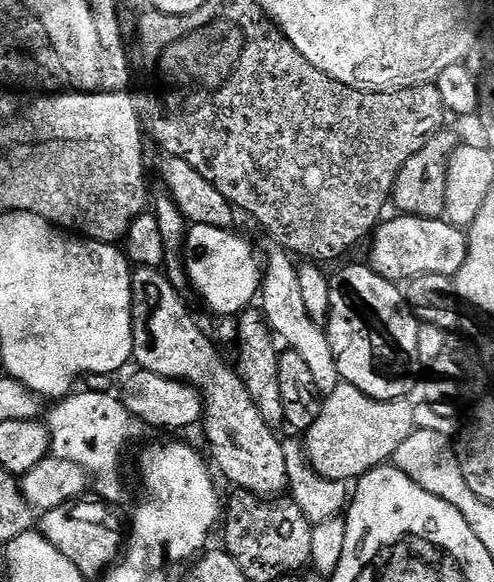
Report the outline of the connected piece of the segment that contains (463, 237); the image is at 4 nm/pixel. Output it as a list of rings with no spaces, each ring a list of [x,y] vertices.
[[[401,213],[393,217],[395,219],[379,222],[369,240],[368,263],[376,273],[380,273],[380,277],[402,285],[421,275],[453,277],[460,273],[460,267],[468,257],[468,235],[463,228],[453,227],[445,218],[429,219]]]

